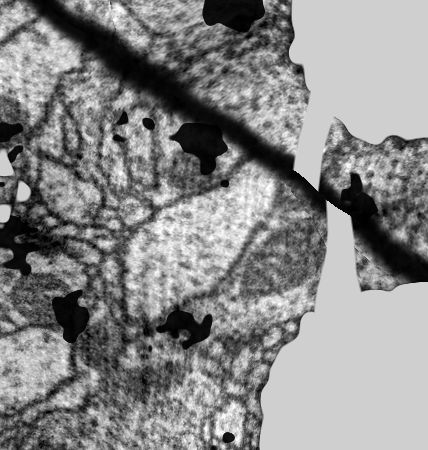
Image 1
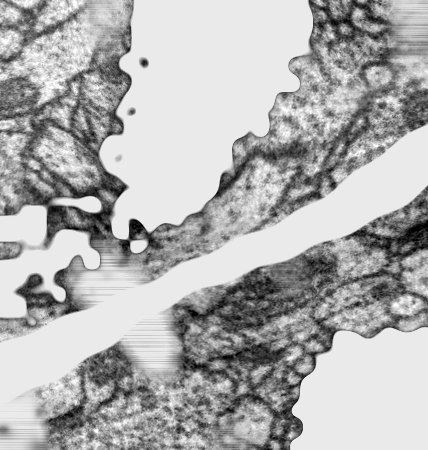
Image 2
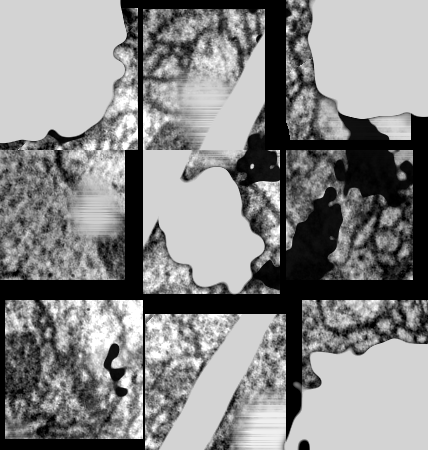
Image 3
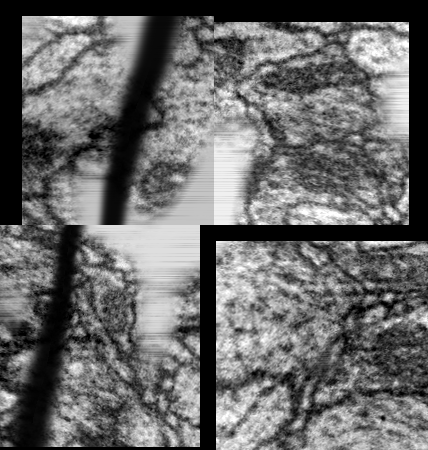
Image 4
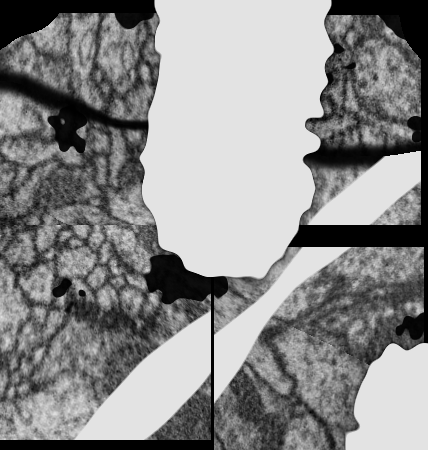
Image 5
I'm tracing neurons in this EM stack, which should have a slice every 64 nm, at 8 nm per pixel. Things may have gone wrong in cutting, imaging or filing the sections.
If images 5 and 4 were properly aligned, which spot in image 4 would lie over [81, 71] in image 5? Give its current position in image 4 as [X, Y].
[36, 233]

